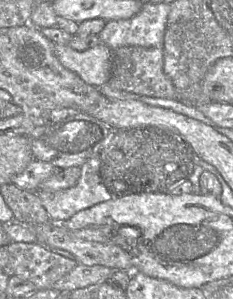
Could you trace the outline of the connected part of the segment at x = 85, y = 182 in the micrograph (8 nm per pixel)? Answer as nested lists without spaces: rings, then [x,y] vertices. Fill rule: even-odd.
[[[100,155],[93,156],[80,166],[80,177],[75,186],[59,190],[37,190],[50,220],[68,220],[77,212],[112,200],[100,176]]]

